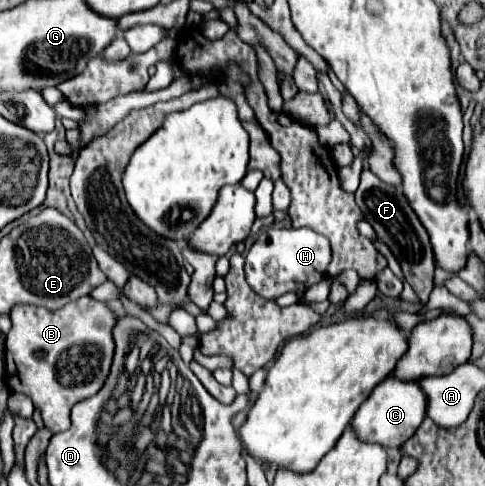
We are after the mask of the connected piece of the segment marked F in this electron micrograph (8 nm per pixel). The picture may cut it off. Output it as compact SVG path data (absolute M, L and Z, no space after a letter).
M364 170L360 186L356 190L356 202L360 204L360 210L364 212L366 222L376 230L378 238L394 252L396 260L400 262L400 266L404 270L406 282L414 288L414 292L418 294L420 302L426 304L428 302L428 294L430 294L430 290L434 286L436 260L434 260L434 252L432 252L432 244L430 244L428 232L422 226L422 222L416 216L416 212L412 210L412 206L408 204L404 192L396 190L394 186L388 186L376 174L372 174L370 170Z

